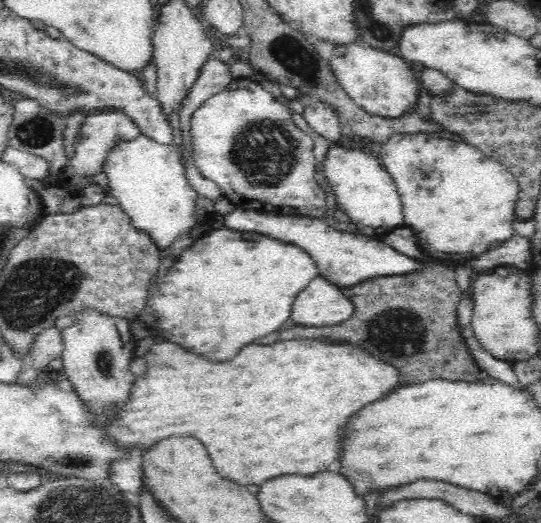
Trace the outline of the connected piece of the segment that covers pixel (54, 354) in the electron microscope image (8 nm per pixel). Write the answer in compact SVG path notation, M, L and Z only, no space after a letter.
M55 326L47 328L39 336L35 336L35 342L29 346L29 352L25 354L24 361L36 369L43 369L50 362L63 354L63 339L61 332Z

